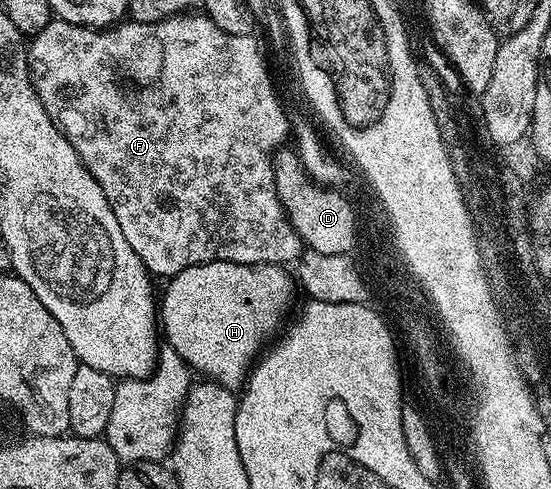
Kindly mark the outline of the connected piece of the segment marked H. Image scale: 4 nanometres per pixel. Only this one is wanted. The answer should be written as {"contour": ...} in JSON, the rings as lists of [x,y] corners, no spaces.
{"contour":[[[214,259],[189,269],[181,269],[181,273],[166,280],[167,288],[163,295],[161,291],[161,306],[157,315],[161,320],[161,331],[166,344],[184,359],[189,368],[196,372],[199,370],[203,374],[200,376],[210,377],[223,387],[242,388],[253,364],[268,346],[267,338],[279,326],[282,328],[292,314],[291,302],[295,299],[297,283],[292,272],[290,275],[287,271],[290,270],[286,266],[277,263],[234,263],[224,259]]]}

